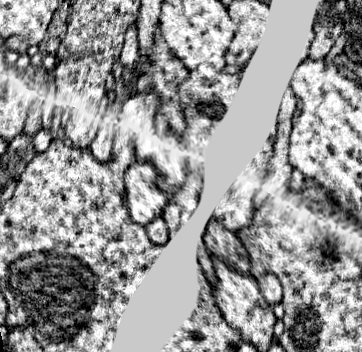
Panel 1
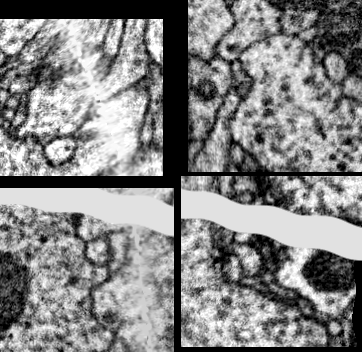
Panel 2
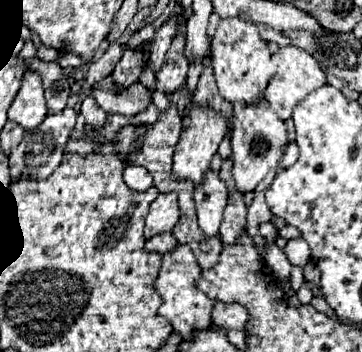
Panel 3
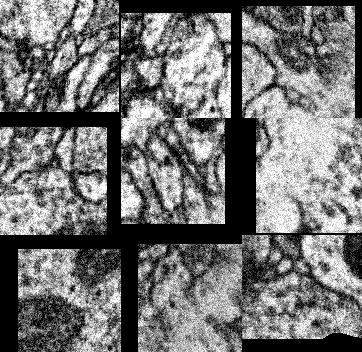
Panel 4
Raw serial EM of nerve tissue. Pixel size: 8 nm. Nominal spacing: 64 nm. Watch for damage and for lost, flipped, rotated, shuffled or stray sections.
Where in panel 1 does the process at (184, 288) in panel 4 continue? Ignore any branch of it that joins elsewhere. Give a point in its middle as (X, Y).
(244, 306)

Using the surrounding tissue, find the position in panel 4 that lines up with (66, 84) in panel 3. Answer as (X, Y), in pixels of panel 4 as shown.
(22, 82)

